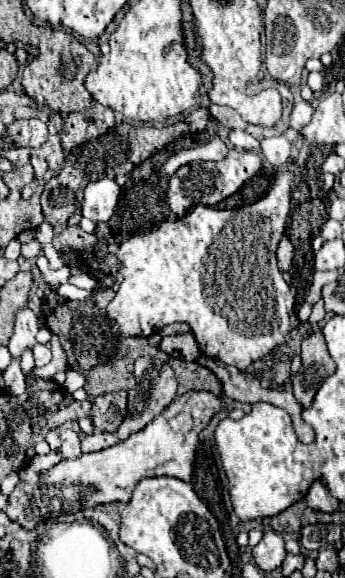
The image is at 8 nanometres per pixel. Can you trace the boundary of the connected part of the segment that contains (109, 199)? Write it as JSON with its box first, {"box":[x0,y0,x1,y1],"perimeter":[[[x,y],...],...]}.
{"box":[82,177,120,223],"perimeter":[[[110,177],[88,183],[84,189],[82,215],[94,223],[108,221],[116,211],[118,197],[120,197],[120,187]]]}

